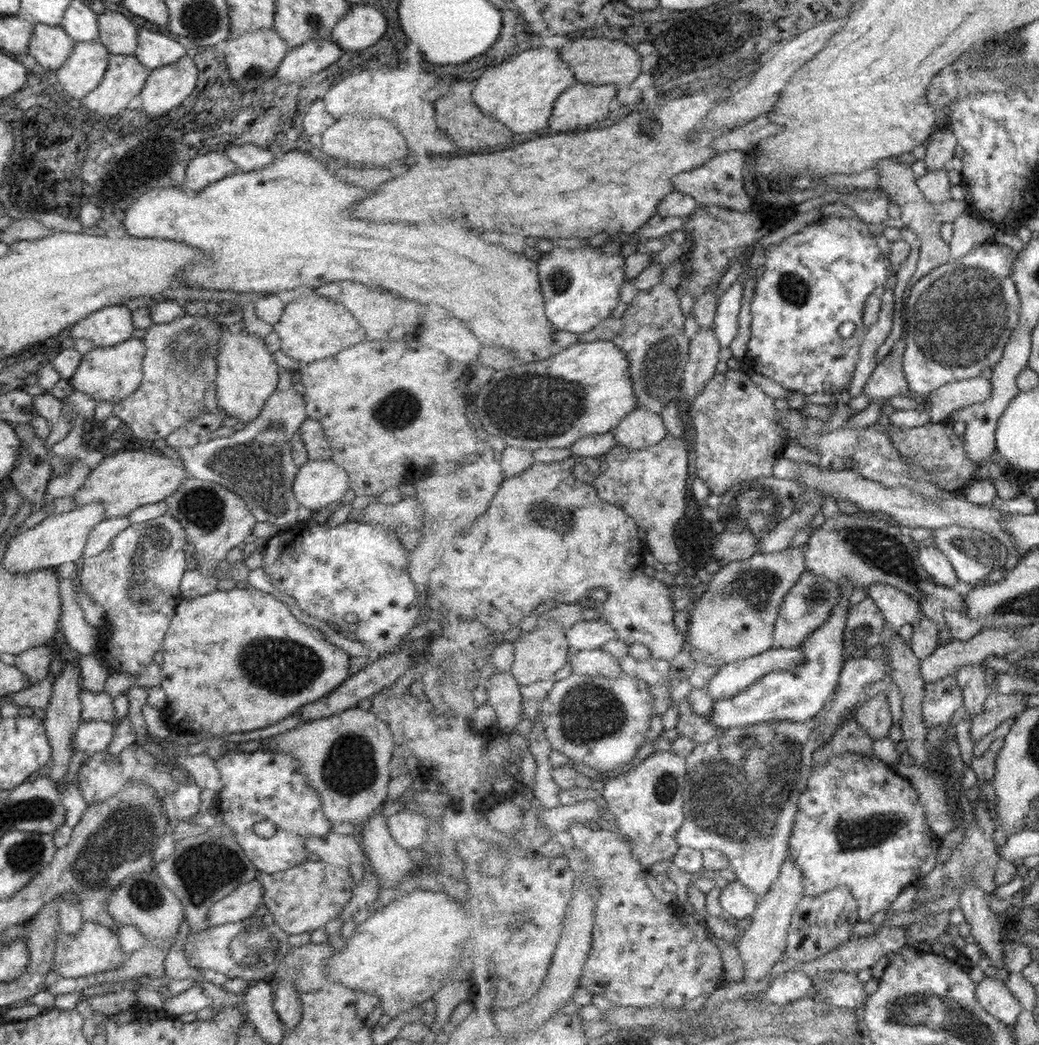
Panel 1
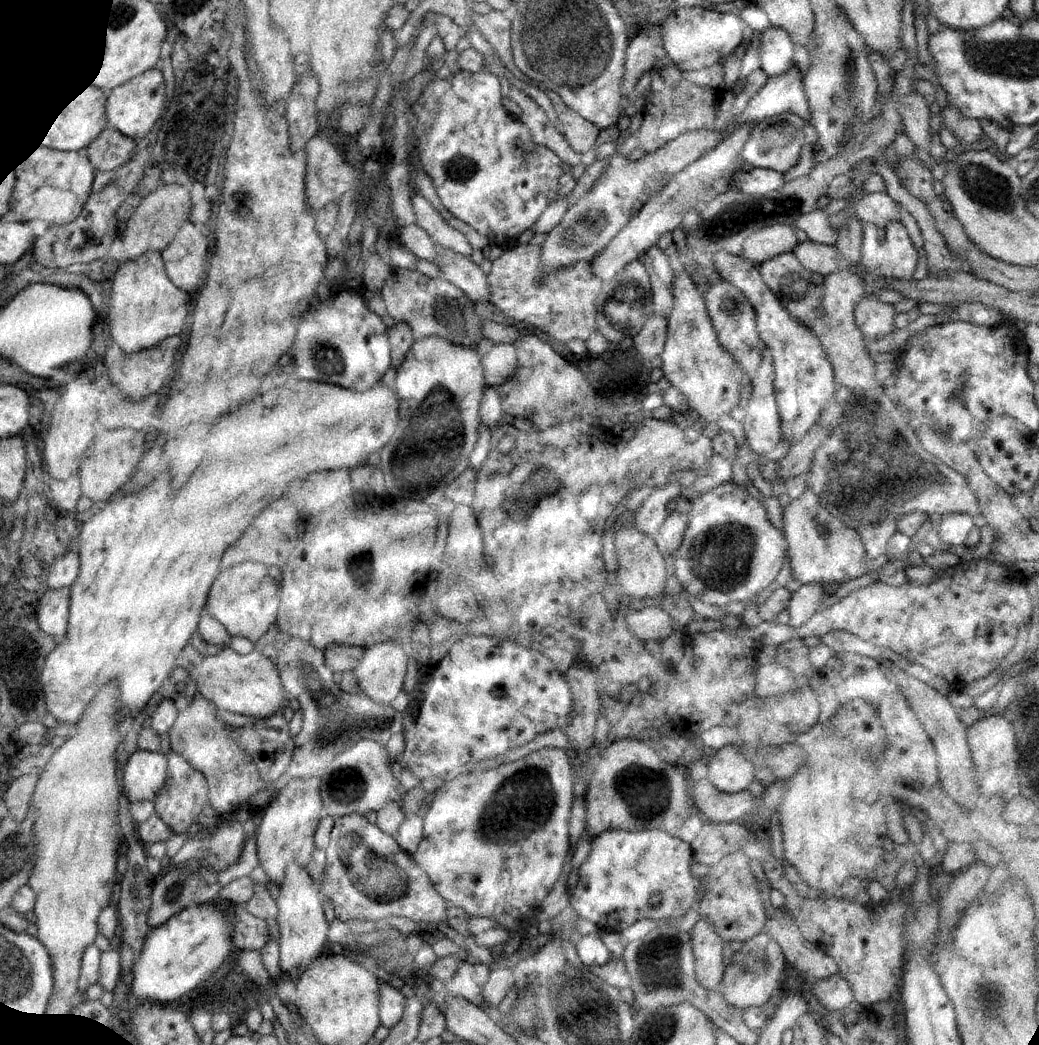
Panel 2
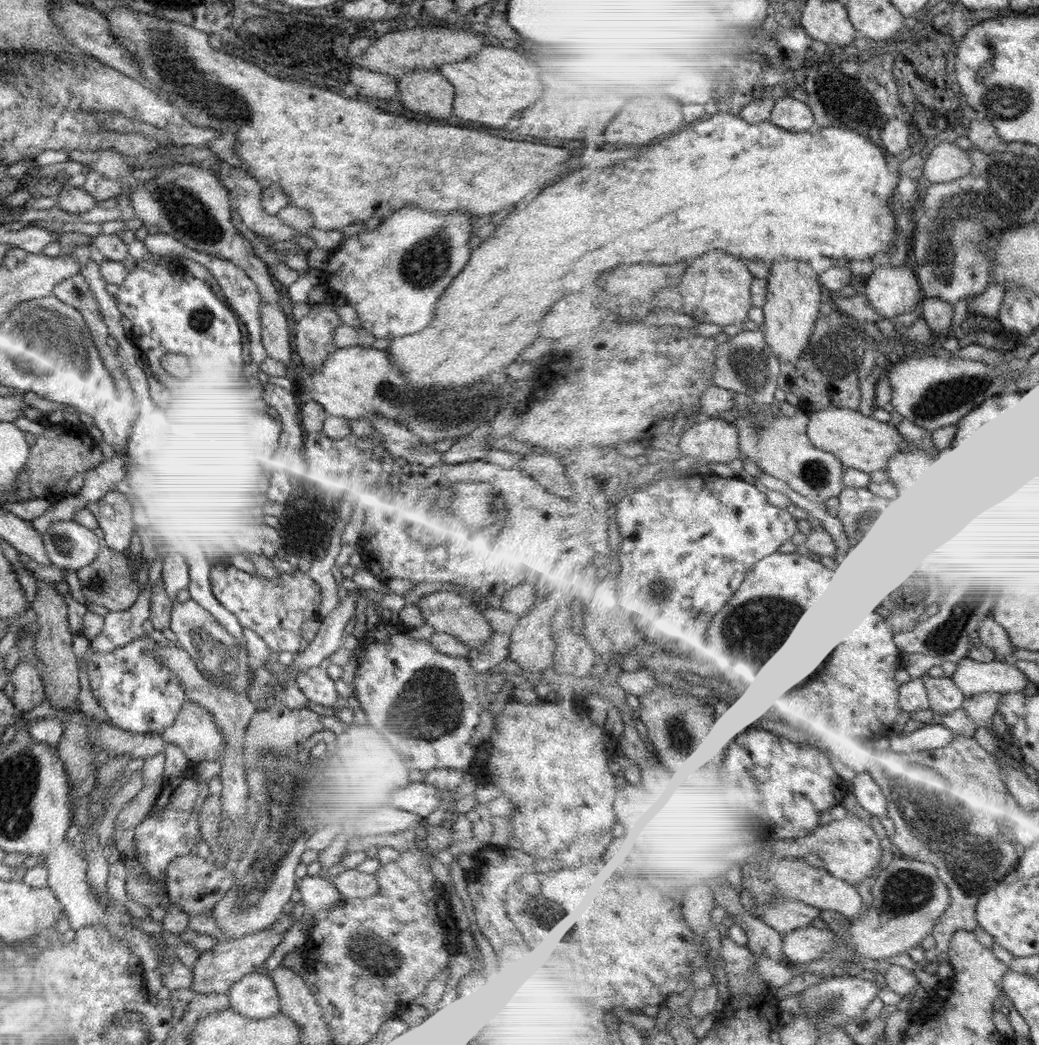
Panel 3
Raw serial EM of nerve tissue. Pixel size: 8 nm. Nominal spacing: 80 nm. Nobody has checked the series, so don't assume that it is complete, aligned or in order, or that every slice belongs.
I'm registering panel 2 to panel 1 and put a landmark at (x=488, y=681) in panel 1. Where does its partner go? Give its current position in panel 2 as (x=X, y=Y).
(x=640, y=629)

